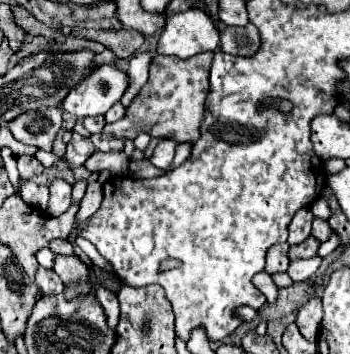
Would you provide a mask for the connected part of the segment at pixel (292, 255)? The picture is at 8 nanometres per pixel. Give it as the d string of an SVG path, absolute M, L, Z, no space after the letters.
M310 236L306 242L302 242L302 244L298 244L298 246L290 246L290 250L288 250L288 258L290 258L290 260L312 258L312 256L316 256L318 246L320 246L320 242L318 242L316 238Z

